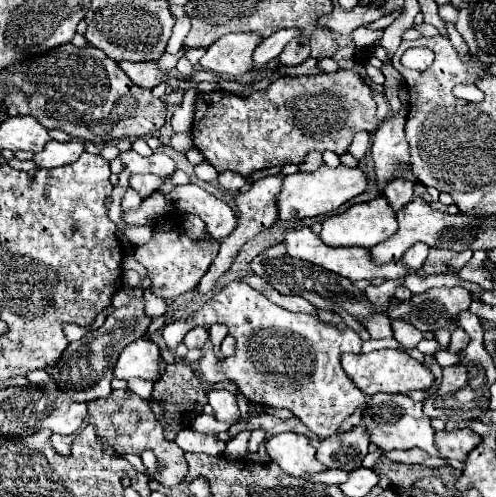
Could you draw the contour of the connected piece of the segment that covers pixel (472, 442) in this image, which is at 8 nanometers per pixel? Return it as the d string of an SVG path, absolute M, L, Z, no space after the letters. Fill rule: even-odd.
M470 428L462 430L440 430L436 432L436 446L442 458L456 458L456 460L466 460L470 450L474 450L480 444L480 436L472 432Z

